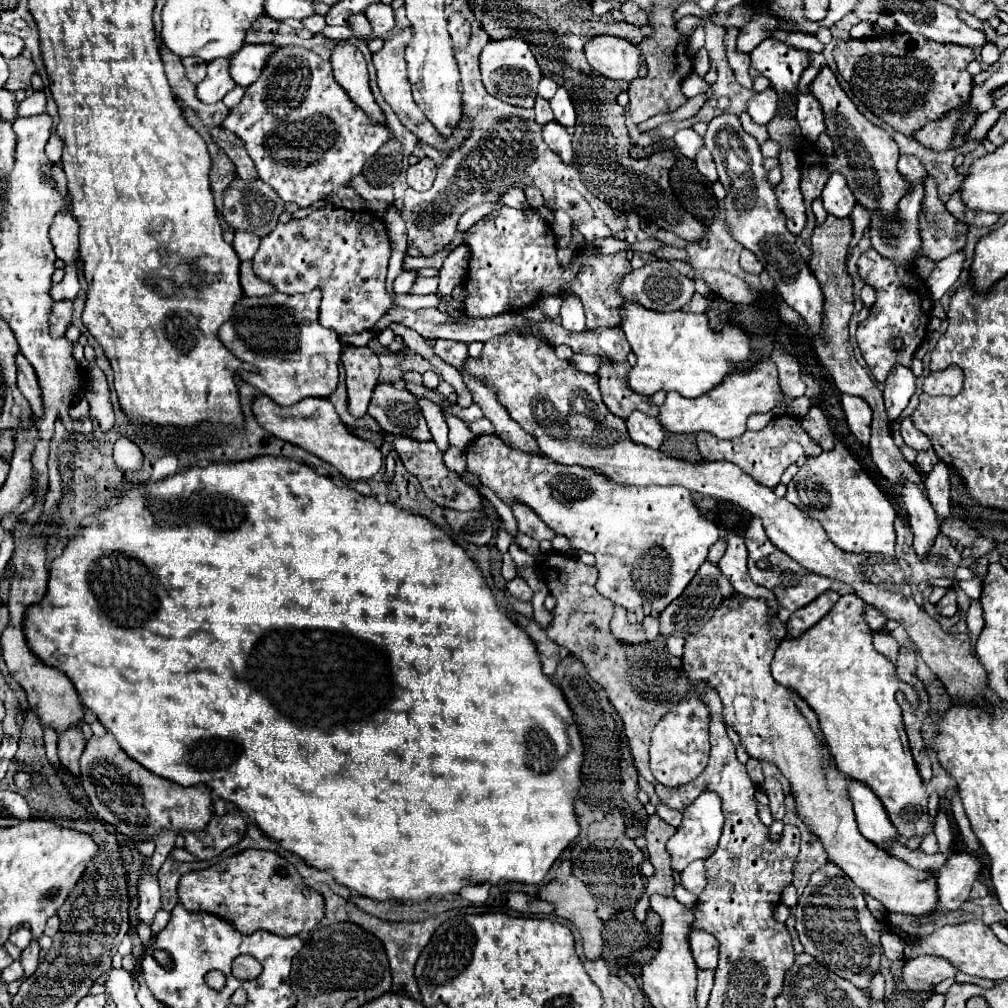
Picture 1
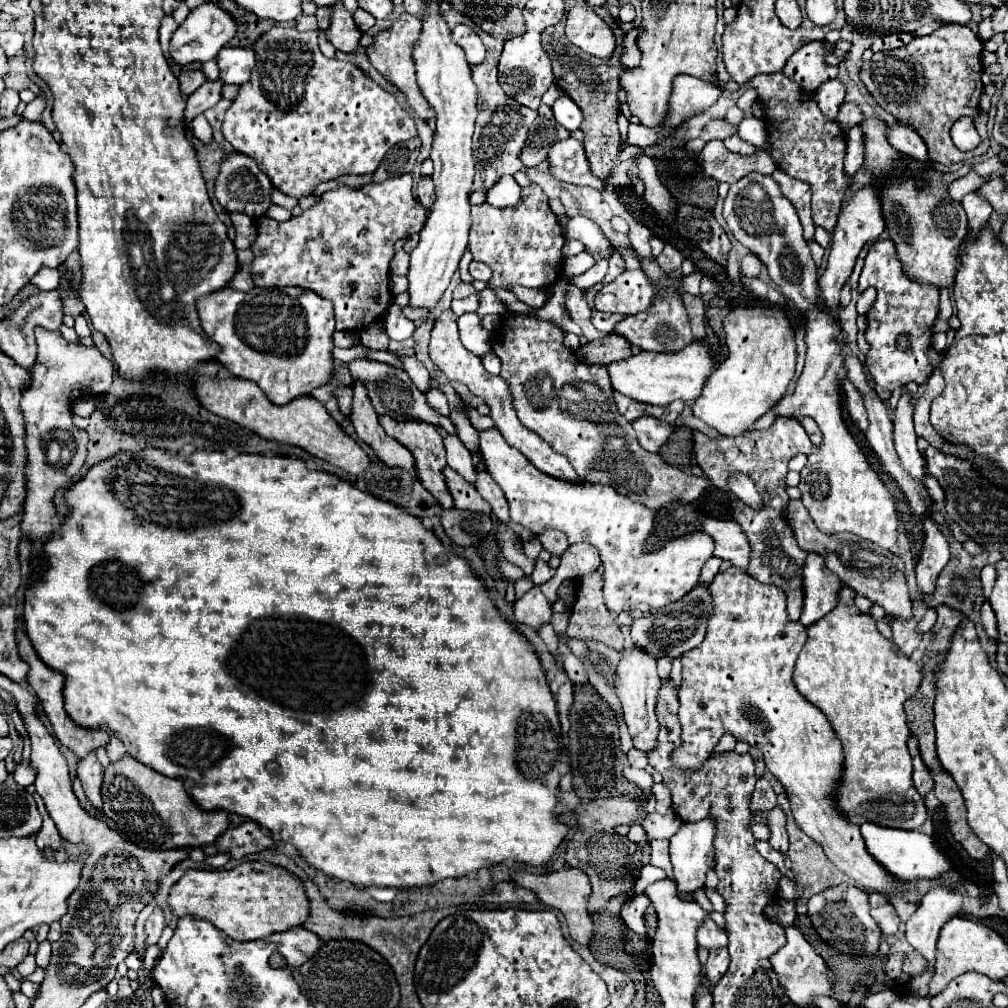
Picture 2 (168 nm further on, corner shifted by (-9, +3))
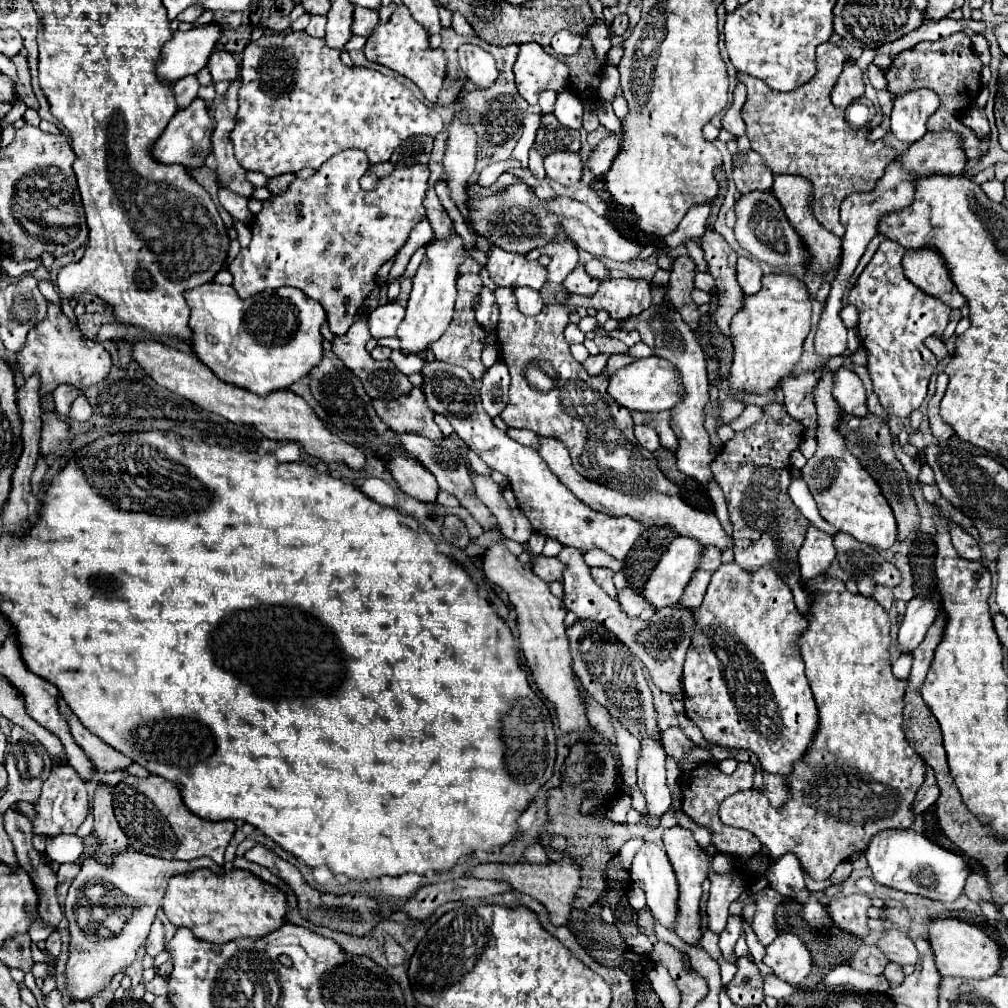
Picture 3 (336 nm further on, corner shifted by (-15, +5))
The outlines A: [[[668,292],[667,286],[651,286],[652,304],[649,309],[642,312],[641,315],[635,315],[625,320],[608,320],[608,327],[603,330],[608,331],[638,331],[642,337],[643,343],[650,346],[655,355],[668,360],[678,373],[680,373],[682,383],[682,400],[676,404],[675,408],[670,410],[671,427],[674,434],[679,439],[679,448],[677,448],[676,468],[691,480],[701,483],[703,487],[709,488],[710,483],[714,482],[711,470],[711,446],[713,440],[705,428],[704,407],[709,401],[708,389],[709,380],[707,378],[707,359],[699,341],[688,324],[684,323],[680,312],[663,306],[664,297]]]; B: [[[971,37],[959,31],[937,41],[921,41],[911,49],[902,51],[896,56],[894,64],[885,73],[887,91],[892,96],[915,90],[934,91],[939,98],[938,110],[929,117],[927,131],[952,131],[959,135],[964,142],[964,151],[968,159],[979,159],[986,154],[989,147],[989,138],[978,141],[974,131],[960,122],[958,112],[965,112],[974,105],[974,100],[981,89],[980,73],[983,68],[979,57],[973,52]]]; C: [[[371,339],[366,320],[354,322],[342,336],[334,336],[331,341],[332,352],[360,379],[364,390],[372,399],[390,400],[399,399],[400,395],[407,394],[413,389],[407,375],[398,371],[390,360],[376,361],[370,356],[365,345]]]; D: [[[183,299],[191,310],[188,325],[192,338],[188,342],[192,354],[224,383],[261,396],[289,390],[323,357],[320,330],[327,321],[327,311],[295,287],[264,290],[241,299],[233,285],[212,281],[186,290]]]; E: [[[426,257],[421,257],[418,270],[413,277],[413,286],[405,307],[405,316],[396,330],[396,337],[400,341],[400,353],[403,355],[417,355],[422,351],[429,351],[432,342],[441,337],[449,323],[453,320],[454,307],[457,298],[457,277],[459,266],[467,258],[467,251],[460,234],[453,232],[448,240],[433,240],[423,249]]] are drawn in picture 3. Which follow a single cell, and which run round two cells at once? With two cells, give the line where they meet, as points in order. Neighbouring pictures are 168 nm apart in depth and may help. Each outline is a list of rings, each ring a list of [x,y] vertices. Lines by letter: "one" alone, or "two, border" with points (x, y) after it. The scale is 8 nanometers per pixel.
A: one
B: one
C: one
D: one
E: one

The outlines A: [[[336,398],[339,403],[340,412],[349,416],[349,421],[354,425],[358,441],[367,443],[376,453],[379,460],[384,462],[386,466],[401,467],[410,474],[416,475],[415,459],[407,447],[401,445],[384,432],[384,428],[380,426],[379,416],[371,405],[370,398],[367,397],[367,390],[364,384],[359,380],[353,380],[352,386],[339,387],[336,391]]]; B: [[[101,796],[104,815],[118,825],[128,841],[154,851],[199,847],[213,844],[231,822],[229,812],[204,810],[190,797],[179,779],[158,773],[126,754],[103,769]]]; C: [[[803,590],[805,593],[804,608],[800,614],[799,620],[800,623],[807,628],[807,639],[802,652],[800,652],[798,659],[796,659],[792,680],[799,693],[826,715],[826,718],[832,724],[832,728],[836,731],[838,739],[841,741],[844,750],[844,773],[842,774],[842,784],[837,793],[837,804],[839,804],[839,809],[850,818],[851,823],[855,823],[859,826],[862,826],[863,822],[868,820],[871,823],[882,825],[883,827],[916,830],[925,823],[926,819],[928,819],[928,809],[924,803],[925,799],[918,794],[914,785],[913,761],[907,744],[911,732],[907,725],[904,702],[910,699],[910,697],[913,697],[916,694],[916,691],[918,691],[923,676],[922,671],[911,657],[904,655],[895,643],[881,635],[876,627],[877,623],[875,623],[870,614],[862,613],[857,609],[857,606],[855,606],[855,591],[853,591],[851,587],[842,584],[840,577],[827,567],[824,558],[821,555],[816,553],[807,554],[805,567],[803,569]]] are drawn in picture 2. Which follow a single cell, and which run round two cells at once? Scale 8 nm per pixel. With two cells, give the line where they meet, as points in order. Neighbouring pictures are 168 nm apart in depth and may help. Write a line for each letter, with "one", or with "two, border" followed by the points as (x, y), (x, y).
A: two, border (351, 386), (352, 398), (349, 416)
B: one
C: two, border (843, 585), (838, 593), (837, 603), (827, 613), (806, 627)

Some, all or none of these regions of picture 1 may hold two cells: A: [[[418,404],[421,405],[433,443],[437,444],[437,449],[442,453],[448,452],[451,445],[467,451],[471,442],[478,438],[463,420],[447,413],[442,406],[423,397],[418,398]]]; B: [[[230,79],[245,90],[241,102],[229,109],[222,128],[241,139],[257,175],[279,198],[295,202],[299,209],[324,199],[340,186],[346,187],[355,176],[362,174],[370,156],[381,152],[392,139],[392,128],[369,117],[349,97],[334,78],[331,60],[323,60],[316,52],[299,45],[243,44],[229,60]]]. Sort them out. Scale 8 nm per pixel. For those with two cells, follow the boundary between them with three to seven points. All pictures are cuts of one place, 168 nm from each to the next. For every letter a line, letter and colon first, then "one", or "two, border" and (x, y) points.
A: two, border (443, 408), (440, 412), (446, 421), (448, 440), (452, 444)
B: two, border (276, 45), (265, 59), (259, 75), (243, 88)

